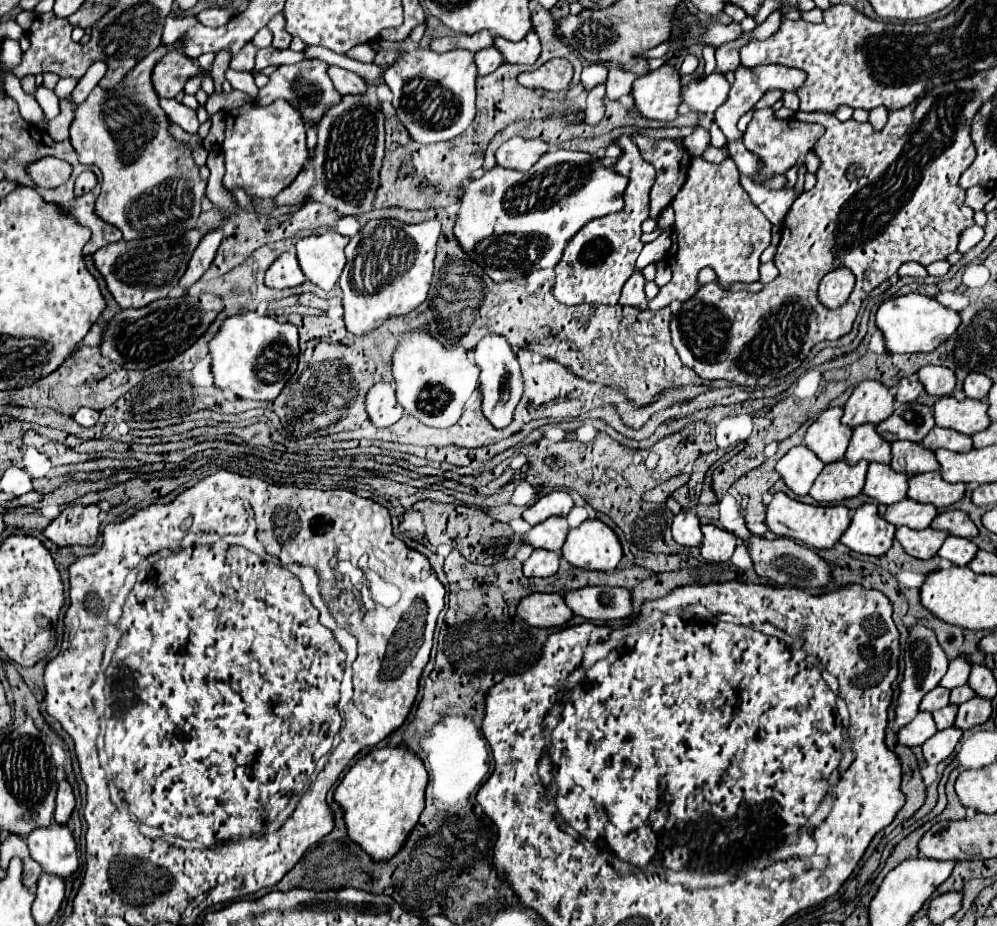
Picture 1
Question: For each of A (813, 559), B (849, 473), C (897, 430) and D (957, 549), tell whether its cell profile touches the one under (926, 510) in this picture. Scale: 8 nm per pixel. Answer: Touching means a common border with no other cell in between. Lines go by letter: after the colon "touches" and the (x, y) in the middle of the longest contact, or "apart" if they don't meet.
A: apart
B: apart
C: apart
D: apart

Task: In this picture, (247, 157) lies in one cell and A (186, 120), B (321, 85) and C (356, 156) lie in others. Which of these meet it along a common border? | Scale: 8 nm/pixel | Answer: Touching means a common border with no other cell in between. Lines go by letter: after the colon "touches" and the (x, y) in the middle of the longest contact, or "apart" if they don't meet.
A: apart
B: touches (287, 103)
C: touches (293, 180)

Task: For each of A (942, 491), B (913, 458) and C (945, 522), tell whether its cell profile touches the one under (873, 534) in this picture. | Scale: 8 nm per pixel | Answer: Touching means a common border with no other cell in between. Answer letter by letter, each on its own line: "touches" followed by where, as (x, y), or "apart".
A: apart
B: apart
C: apart

